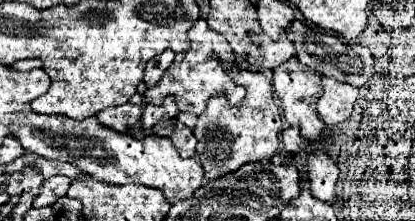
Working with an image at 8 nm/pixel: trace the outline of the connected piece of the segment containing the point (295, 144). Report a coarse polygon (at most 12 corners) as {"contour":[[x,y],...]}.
{"contour":[[297,127],[283,131],[283,145],[287,153],[297,153],[307,143]]}

